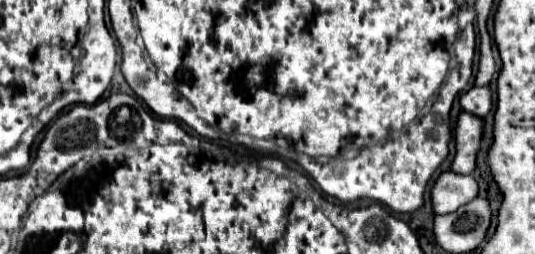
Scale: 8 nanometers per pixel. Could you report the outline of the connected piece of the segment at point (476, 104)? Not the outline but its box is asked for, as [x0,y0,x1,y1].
[461,87,493,117]

